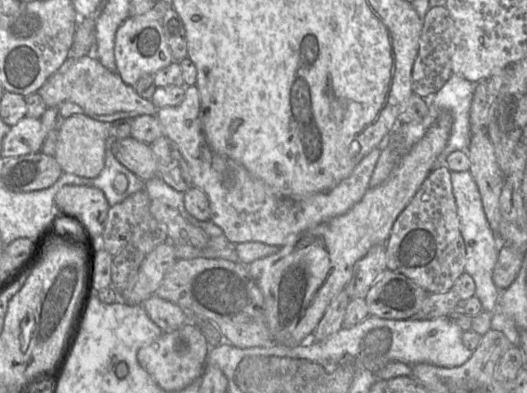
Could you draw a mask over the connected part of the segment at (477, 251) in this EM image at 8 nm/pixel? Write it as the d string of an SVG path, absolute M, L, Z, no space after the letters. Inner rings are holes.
M451 171L453 193L460 220L460 231L466 247L465 273L475 282L475 296L480 300L485 312L495 310L500 290L494 284L492 275L499 253L499 240L485 215L478 186L470 171Z

